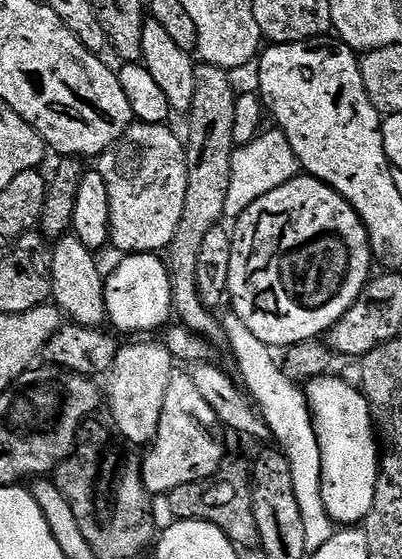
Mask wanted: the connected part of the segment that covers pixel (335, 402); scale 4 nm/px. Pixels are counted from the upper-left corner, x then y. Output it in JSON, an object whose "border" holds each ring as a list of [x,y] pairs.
{"border":[[[337,374],[322,375],[305,384],[318,447],[322,451],[322,506],[338,525],[358,525],[368,517],[376,497],[380,443],[365,395]]]}

